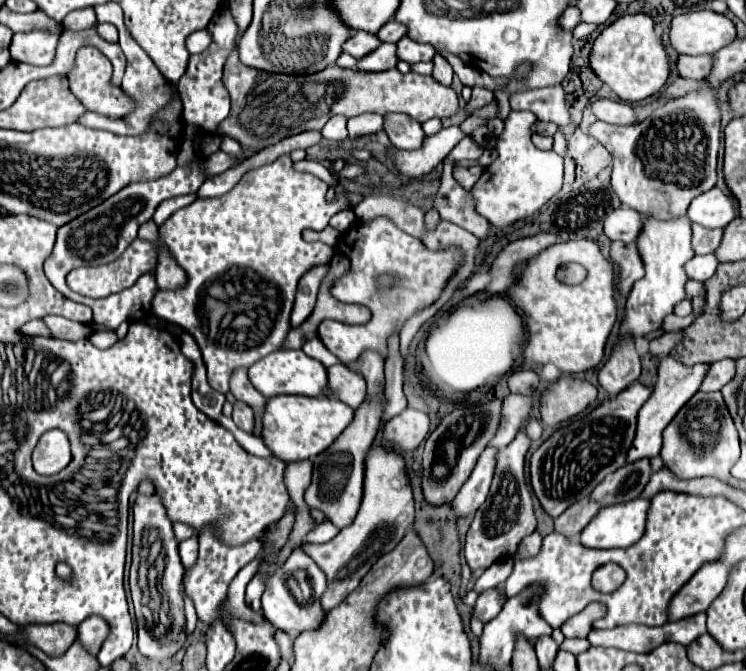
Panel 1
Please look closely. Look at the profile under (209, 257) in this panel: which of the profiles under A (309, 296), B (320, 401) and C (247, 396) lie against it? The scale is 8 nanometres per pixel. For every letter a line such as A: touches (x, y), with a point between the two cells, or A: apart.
A: touches (296, 289)
B: touches (264, 356)
C: touches (231, 376)

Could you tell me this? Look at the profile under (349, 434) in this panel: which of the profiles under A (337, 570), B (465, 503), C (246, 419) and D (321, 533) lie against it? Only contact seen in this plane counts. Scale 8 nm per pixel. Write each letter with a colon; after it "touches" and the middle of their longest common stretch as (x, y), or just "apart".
A: touches (362, 489)
B: apart
C: apart
D: touches (333, 524)

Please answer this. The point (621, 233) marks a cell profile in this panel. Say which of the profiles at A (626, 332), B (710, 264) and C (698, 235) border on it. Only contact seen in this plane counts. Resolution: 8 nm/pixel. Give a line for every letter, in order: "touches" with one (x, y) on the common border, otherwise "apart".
A: touches (641, 229)
B: apart
C: apart

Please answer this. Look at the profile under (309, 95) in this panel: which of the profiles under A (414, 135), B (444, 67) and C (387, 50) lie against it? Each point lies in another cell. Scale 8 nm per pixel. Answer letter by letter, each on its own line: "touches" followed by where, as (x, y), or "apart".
A: touches (404, 114)
B: touches (439, 82)
C: touches (375, 71)

